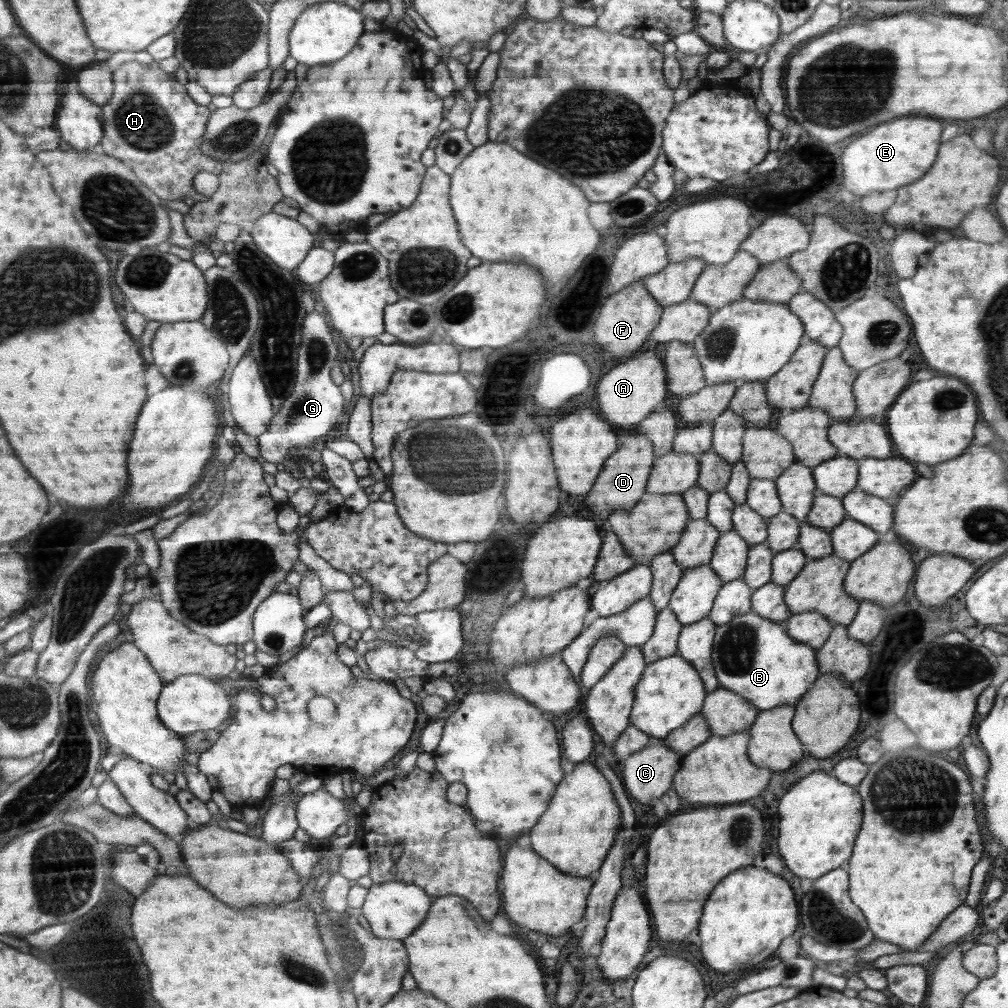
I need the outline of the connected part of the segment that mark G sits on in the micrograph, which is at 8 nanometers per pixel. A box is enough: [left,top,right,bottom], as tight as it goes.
[258,310,344,463]

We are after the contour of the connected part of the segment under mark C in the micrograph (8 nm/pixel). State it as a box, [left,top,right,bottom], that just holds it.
[624,737,680,804]

